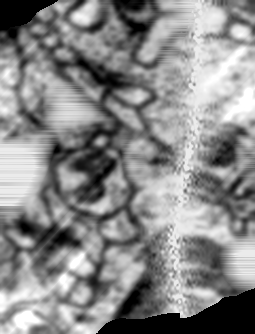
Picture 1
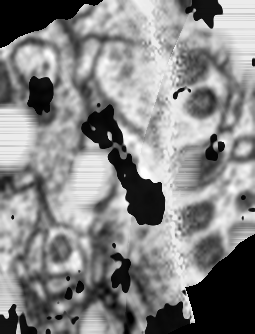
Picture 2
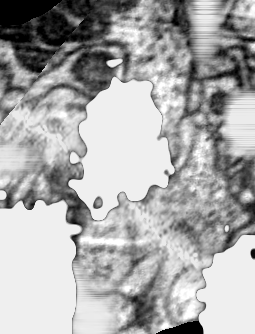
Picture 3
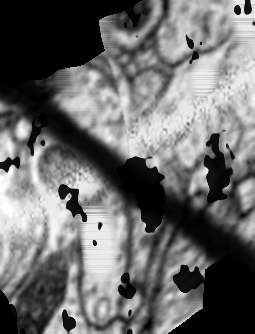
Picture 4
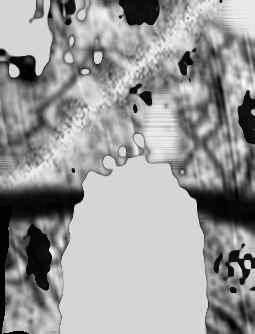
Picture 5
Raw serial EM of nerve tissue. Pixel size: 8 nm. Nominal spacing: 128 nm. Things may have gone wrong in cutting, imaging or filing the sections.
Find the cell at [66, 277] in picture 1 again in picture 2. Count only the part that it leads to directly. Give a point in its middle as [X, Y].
[199, 165]

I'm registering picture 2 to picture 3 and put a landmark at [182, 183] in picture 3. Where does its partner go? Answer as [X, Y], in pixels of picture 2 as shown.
[59, 165]

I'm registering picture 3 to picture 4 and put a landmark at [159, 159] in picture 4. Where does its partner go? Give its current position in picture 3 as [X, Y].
[202, 138]

